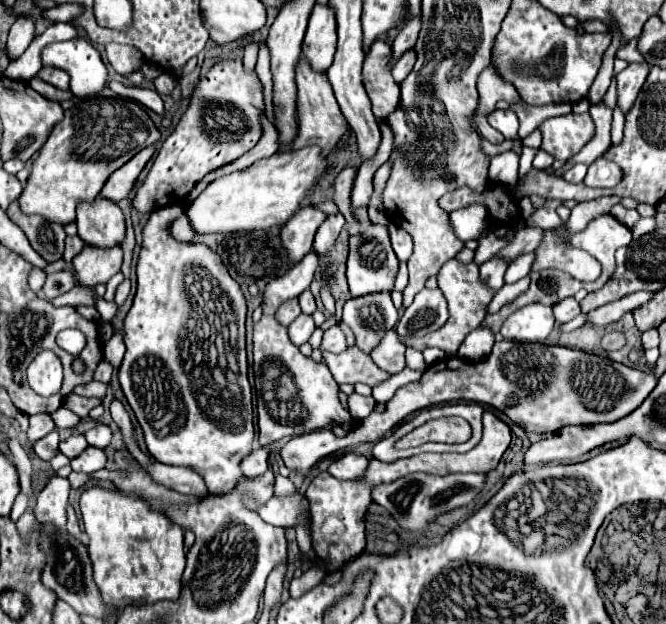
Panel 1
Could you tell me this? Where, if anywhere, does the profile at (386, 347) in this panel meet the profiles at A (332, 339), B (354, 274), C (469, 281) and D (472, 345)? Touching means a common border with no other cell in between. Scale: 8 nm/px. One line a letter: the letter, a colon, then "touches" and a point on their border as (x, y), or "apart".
A: apart
B: apart
C: touches (402, 342)
D: apart

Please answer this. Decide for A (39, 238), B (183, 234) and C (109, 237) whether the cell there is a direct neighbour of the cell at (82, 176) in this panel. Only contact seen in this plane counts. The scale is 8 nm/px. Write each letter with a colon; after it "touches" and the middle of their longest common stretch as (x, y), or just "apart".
A: touches (38, 215)
B: apart
C: touches (81, 201)

